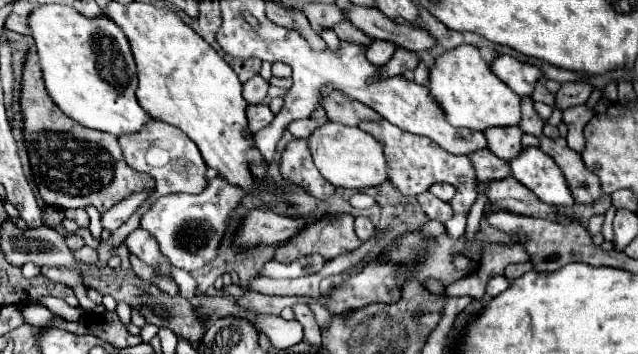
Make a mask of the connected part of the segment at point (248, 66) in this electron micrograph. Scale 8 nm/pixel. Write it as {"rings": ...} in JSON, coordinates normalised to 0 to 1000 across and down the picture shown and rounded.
{"rings":[[[343,138],[342,153],[365,189],[365,201],[375,212],[378,234],[384,234],[387,223],[403,212],[409,195],[409,172],[403,172],[397,161],[393,167],[390,161],[387,167],[368,167],[368,161],[356,155],[348,138]]]}

